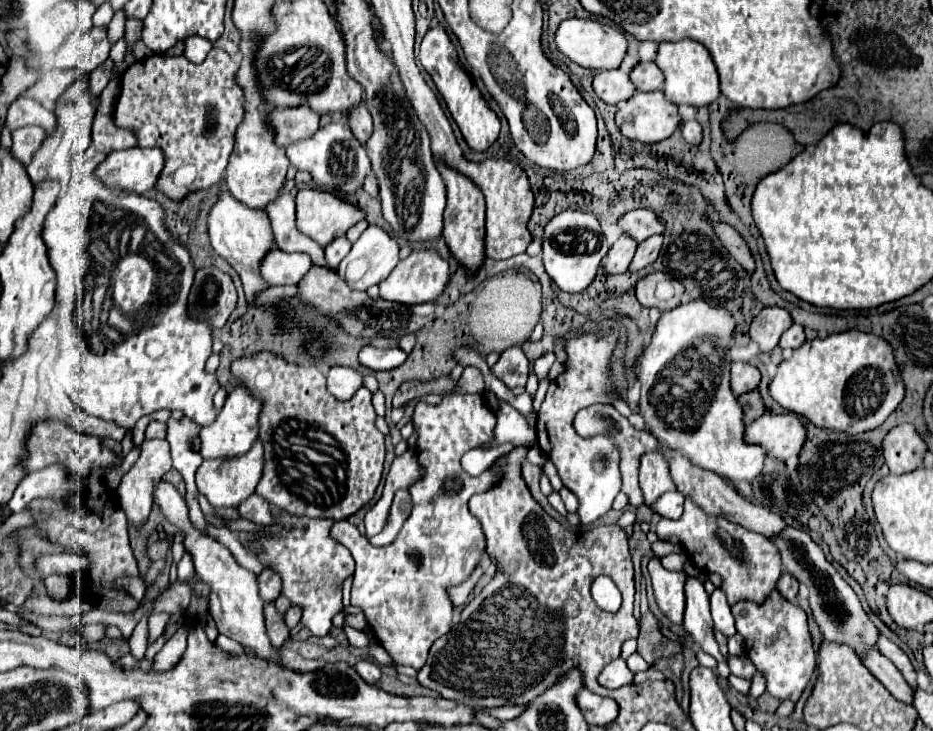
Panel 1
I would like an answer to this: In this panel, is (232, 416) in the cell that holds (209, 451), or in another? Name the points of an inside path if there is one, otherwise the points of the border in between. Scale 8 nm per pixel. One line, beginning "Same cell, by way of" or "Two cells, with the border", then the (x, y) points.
Same cell, by way of (222, 433)

